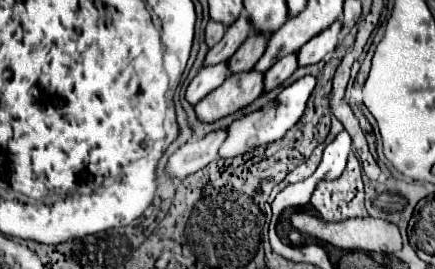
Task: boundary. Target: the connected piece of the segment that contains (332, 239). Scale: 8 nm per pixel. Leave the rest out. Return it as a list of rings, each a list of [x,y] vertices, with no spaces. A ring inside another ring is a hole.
[[[295,213],[291,217],[291,225],[301,231],[309,233],[321,241],[327,241],[339,249],[357,249],[357,251],[375,251],[375,253],[397,253],[403,247],[399,227],[395,223],[389,223],[387,219],[373,219],[373,217],[361,217],[361,219],[349,219],[349,221],[325,221],[321,217],[313,217],[307,213]]]

